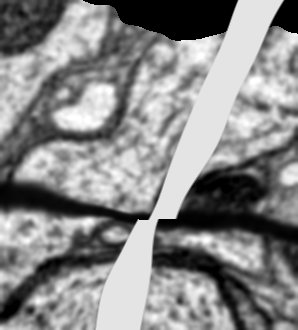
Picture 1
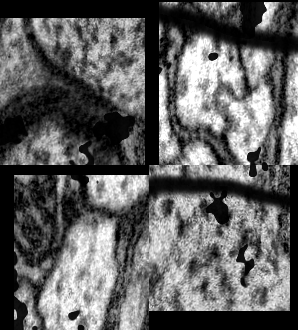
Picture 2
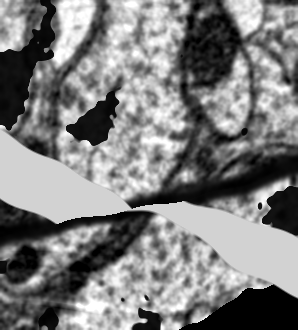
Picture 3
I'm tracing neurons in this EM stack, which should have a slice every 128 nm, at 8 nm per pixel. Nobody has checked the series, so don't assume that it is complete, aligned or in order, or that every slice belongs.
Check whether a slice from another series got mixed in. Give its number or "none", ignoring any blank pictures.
2

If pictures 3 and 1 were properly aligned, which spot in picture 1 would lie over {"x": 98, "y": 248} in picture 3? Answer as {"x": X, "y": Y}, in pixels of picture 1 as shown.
{"x": 45, "y": 257}

